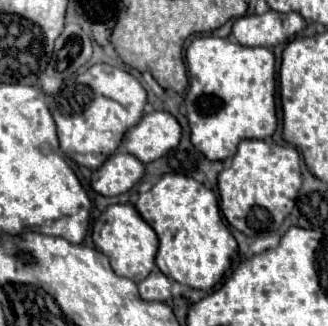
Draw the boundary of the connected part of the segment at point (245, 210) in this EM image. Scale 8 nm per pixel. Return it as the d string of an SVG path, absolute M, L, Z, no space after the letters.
M241 140L231 166L219 174L217 186L221 212L233 228L251 238L271 234L293 210L301 188L299 152L293 146L277 146L269 140Z

